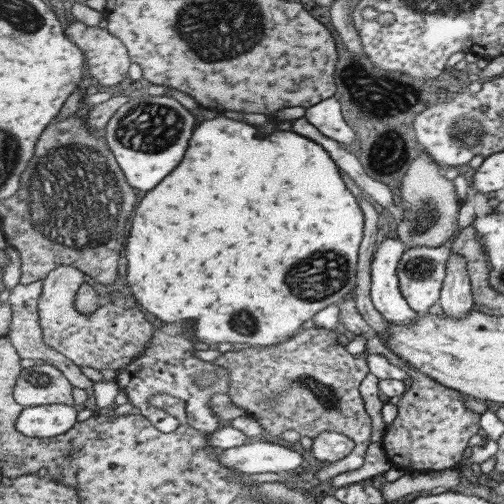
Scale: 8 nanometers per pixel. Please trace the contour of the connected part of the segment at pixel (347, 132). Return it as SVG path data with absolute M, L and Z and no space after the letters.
M332 97L307 107L304 111L304 117L319 132L343 146L355 142L352 128L343 122L340 104Z

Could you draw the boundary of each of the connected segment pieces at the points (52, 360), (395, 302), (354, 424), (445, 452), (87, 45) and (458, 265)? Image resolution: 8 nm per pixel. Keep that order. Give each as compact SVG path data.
M44 281L32 282L31 284L21 284L20 282L14 286L8 296L8 309L13 312L13 319L9 330L8 338L17 349L17 353L21 359L41 360L47 362L63 373L70 383L77 388L93 388L93 381L81 372L81 367L73 363L63 353L47 346L43 329L41 329L41 319L39 319L39 304L44 289Z
M386 236L370 264L371 303L391 325L409 325L413 319L417 319L417 313L407 306L398 287L396 266L405 249L398 238Z
M325 328L303 329L287 343L276 346L250 346L245 349L227 351L214 360L215 364L229 370L230 389L228 395L233 402L244 408L246 414L262 422L264 431L271 437L281 437L285 430L293 430L301 437L315 439L323 431L339 433L349 438L354 447L351 452L337 462L327 463L317 471L320 481L328 481L336 474L357 470L364 461L366 448L371 437L371 418L366 413L365 401L358 392L358 387L368 374L363 358L353 358L343 346L337 344L337 334Z
M389 350L383 351L383 356L389 364L401 368L413 379L409 389L395 404L395 418L385 426L381 444L388 461L408 472L456 468L462 460L469 438L482 433L483 415L466 409L461 401L461 393L437 384L433 379L410 368Z
M69 19L67 25L67 36L87 55L87 70L101 86L117 87L125 86L128 82L129 68L131 68L130 52L126 44L119 37L108 31L107 28L87 26L79 20Z
M450 252L446 260L446 277L442 280L438 303L443 314L463 319L474 309L471 298L470 280L460 254Z

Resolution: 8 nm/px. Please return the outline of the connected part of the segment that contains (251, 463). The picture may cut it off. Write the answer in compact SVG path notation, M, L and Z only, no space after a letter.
M255 440L252 444L221 450L220 462L227 468L244 474L263 474L275 472L284 474L286 470L295 470L303 464L303 456L290 446L272 444Z

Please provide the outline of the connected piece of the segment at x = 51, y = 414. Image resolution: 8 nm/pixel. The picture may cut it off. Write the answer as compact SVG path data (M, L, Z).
M49 404L24 407L17 419L19 432L33 439L54 439L72 430L79 411L75 405Z

